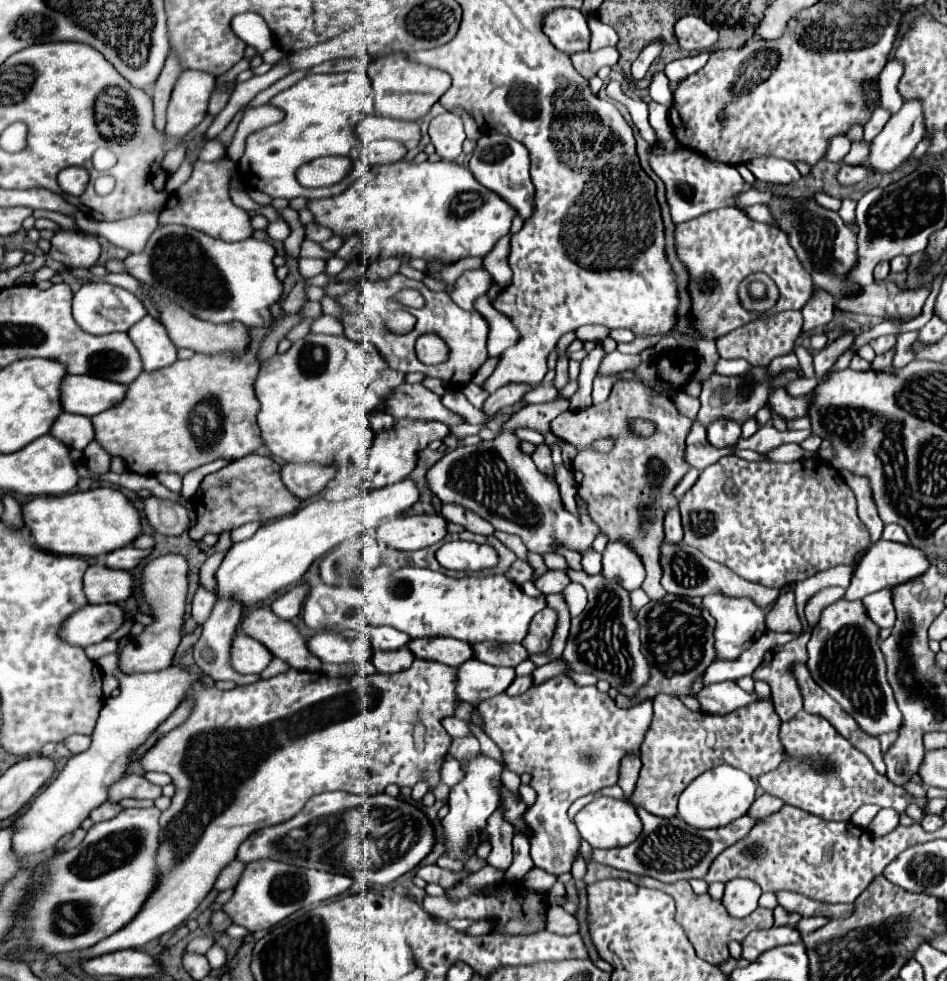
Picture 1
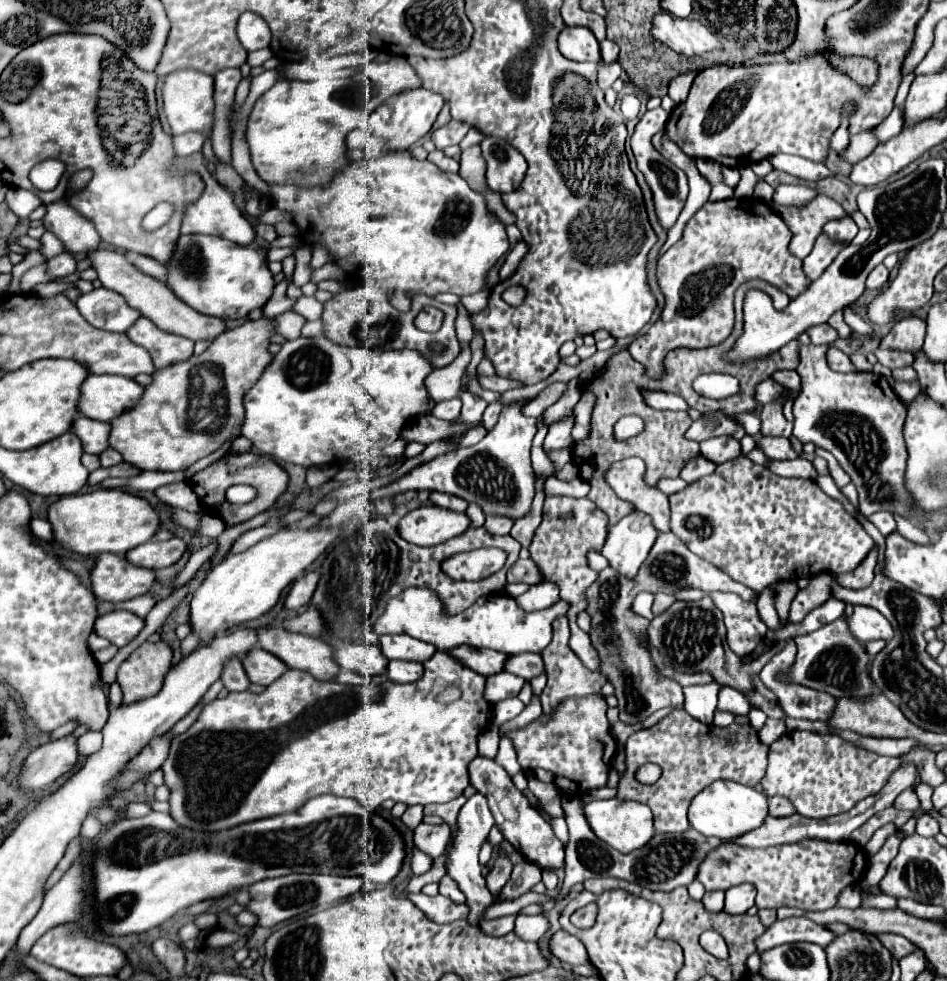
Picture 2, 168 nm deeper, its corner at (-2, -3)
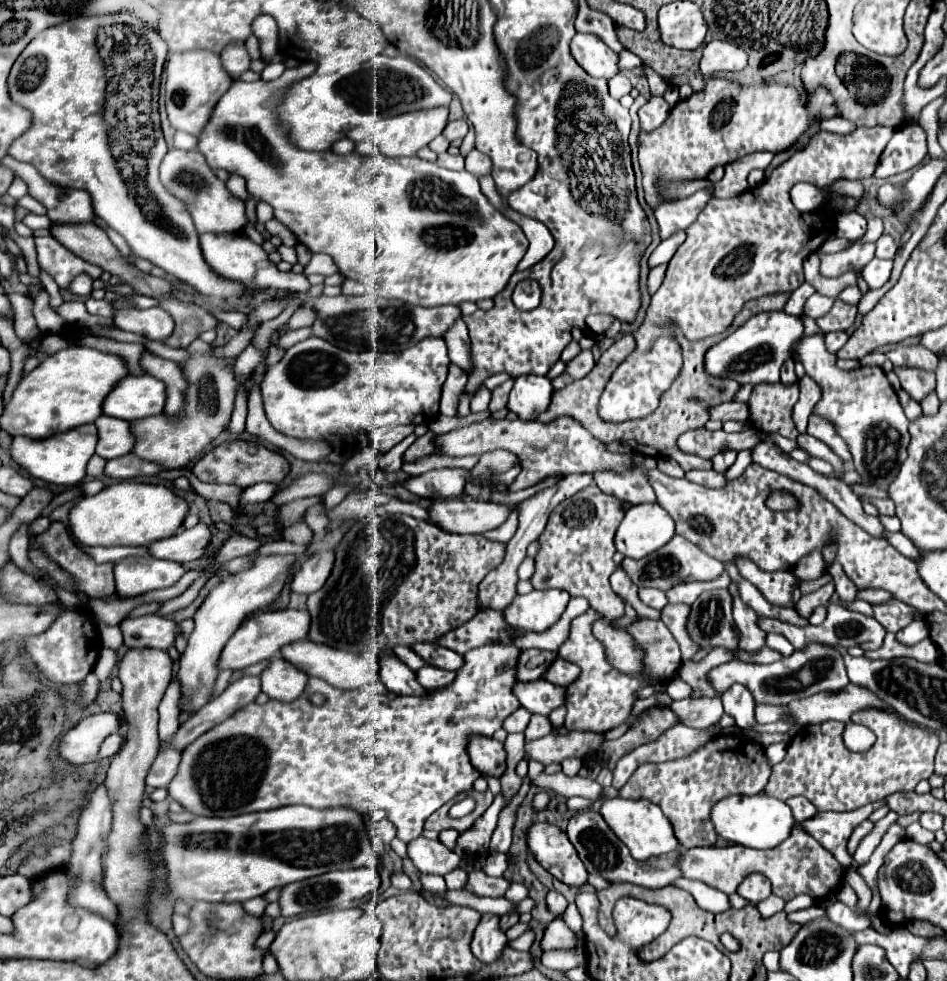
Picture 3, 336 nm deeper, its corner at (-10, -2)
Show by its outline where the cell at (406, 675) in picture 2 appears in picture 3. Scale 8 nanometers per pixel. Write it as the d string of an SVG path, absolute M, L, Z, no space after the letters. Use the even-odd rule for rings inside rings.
M424 665L422 669L416 671L416 679L426 691L430 691L434 687L446 687L454 679L454 671L446 671L446 669L438 669L438 667L432 667L432 665Z

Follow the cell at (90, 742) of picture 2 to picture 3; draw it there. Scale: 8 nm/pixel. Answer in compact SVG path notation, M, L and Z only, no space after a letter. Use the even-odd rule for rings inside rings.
M112 733L108 735L102 745L100 745L100 757L112 757L122 745L122 735L120 733Z

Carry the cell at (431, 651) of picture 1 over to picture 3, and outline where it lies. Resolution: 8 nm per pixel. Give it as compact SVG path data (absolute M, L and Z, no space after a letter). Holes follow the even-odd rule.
M540 649L522 651L516 663L516 679L518 681L540 679L554 659L556 659L556 653L550 653L550 651L540 651Z

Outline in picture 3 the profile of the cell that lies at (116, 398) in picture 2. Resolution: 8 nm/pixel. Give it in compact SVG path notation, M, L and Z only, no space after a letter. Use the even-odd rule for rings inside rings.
M128 375L116 383L102 403L102 413L127 421L158 415L164 409L164 383L152 375Z

